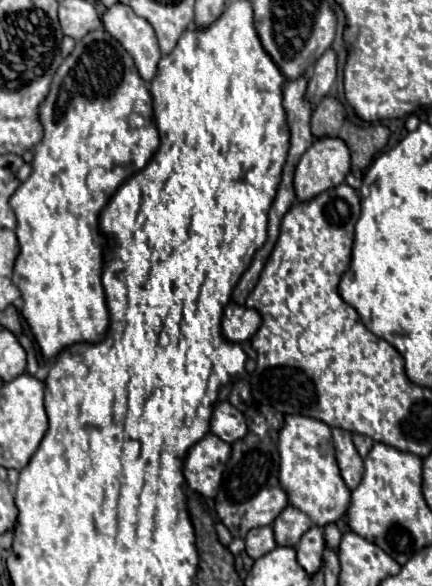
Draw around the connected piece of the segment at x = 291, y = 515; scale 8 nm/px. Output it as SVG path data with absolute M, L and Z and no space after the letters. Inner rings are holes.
M286 506L274 522L274 534L278 546L296 546L310 526L312 520L304 512L296 510L294 506Z

